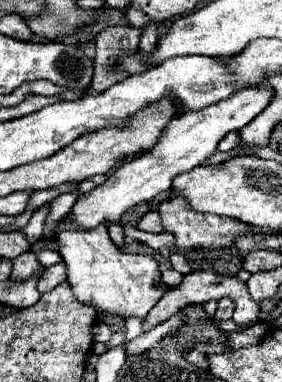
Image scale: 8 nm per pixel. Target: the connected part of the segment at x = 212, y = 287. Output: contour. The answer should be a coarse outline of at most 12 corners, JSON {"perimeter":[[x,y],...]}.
{"perimeter":[[214,269],[184,275],[160,299],[144,331],[178,313],[186,303],[234,301],[235,323],[250,323],[260,307],[248,285]]}

